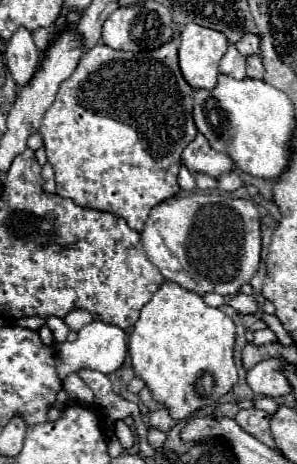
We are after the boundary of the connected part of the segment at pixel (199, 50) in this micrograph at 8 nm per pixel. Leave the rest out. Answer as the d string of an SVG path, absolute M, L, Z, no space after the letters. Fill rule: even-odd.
M189 23L181 31L179 67L193 89L213 89L219 77L219 61L227 51L227 39L219 31Z

